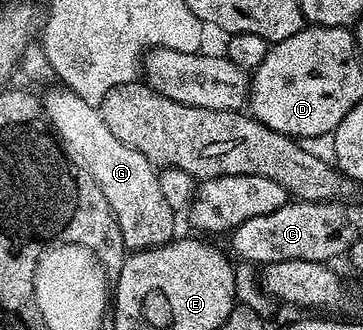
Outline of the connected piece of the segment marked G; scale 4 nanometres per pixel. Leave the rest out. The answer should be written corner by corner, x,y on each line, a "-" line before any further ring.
58,87
42,98
43,110
51,128
58,135
63,148
101,188
106,202
114,211
121,227
124,248
129,251
150,249
167,244
174,238
176,212
166,203
161,193
158,172
151,161
140,152
126,147
105,126
98,108
85,103
71,89

